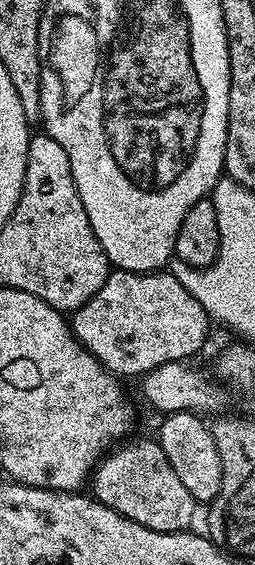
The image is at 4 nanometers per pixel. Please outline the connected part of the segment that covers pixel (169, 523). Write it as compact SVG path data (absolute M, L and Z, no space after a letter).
M153 437L130 441L115 445L95 466L93 497L100 504L120 512L120 516L136 520L136 524L144 524L144 528L152 528L152 532L180 534L189 531L193 527L190 525L194 522L196 503L192 493L173 472L164 449Z

